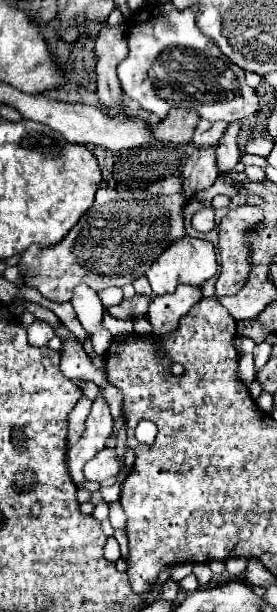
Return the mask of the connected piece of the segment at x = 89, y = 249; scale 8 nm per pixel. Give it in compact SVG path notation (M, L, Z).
M101 186L95 194L93 206L69 230L69 234L55 246L29 246L19 262L27 272L27 286L37 288L51 302L69 302L77 284L87 284L93 290L109 286L127 286L135 278L145 276L149 266L179 238L185 238L183 208L185 194L173 196L149 194L147 190L117 192Z

